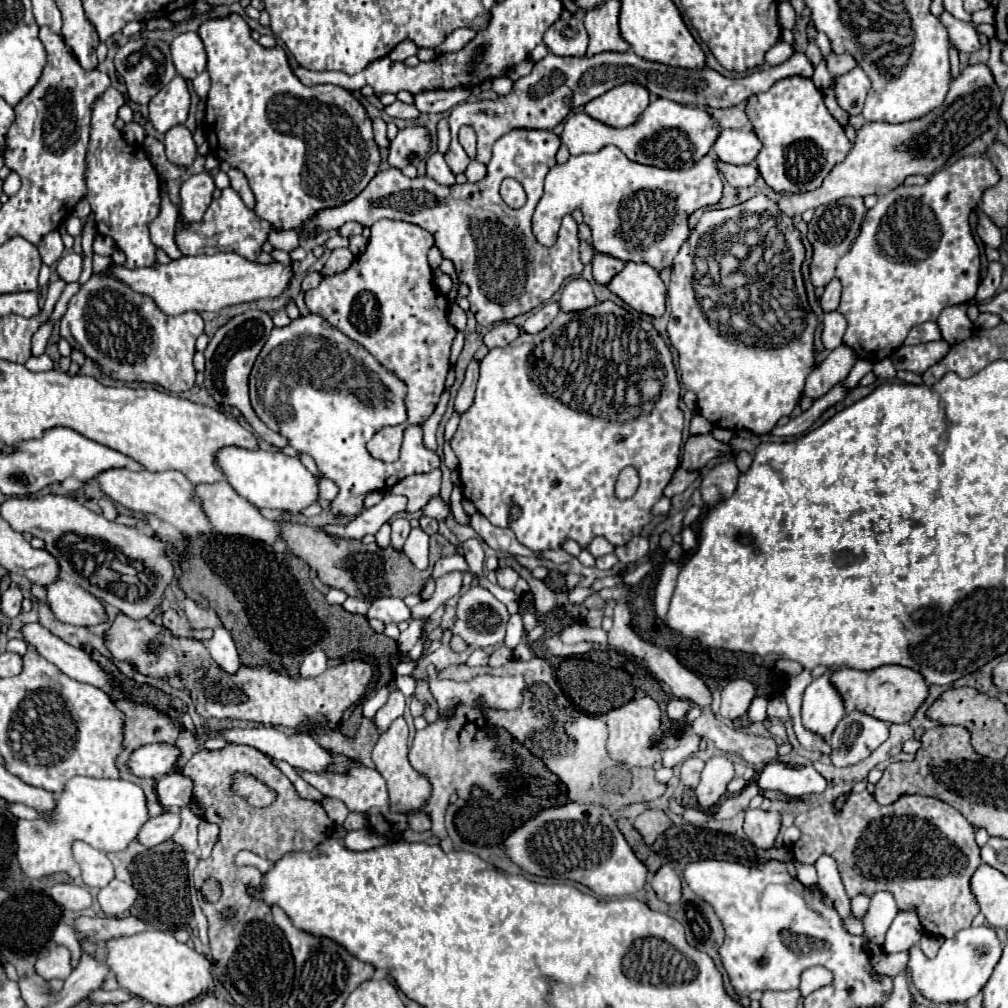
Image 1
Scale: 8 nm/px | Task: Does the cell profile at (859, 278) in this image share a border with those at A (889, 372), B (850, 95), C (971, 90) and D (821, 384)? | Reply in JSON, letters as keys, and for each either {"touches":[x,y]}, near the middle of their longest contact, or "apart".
{"A":{"touches":[881,360]},"B":"apart","C":{"touches":[890,190]},"D":{"touches":[852,349]}}

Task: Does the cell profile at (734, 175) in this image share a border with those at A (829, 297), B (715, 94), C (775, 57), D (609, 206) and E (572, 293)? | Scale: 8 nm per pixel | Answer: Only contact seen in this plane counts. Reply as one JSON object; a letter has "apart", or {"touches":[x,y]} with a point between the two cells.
{"A":"apart","B":"apart","C":"apart","D":{"touches":[718,169]},"E":"apart"}

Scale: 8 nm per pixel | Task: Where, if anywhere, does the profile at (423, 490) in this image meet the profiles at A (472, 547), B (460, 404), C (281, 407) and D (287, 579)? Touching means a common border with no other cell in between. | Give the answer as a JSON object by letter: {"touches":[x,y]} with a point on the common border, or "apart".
{"A":"apart","B":"apart","C":{"touches":[411,475]},"D":"apart"}

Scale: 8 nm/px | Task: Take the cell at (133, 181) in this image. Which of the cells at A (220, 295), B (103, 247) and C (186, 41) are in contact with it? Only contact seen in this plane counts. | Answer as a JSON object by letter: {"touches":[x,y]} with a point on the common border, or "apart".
{"A":{"touches":[139,268]},"B":{"touches":[109,236]},"C":"apart"}

